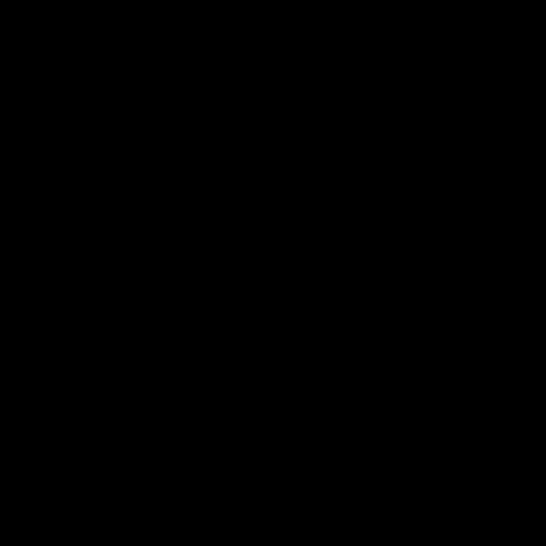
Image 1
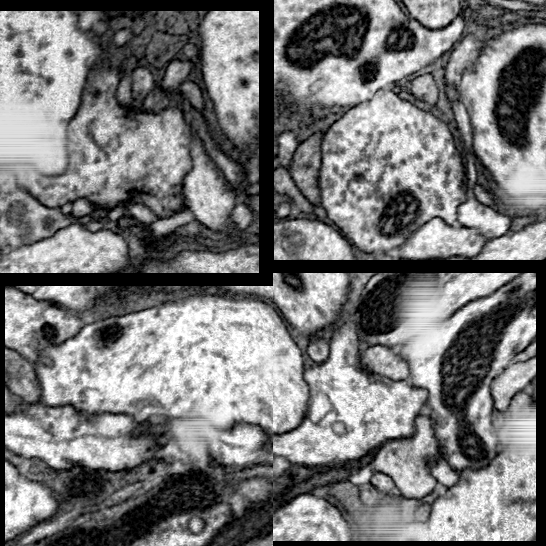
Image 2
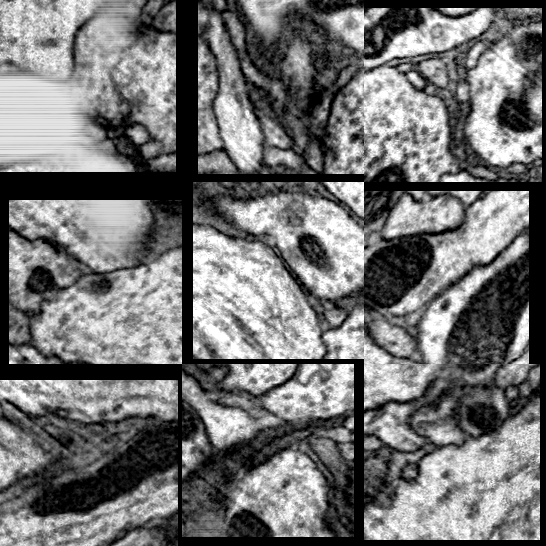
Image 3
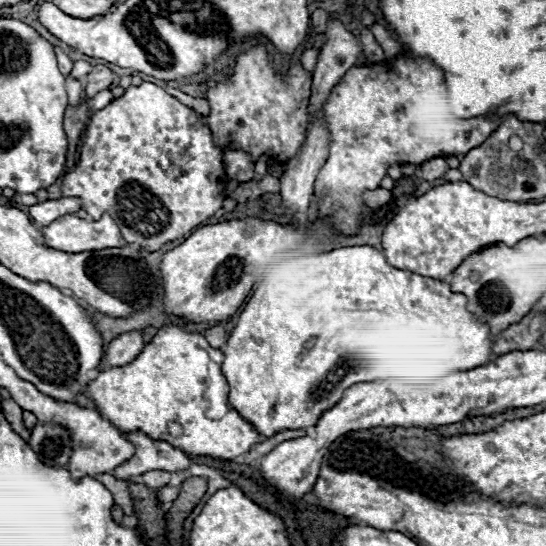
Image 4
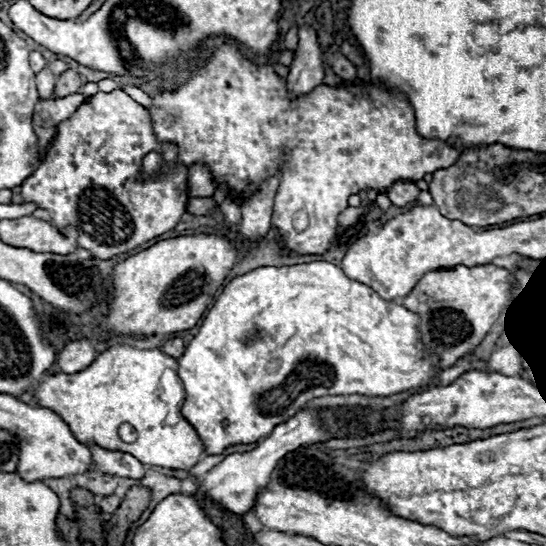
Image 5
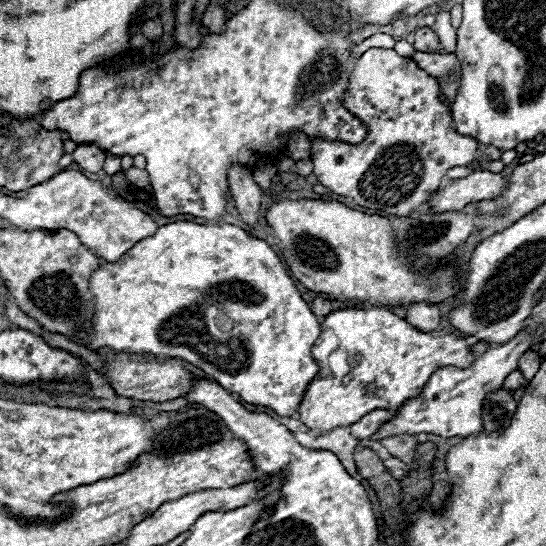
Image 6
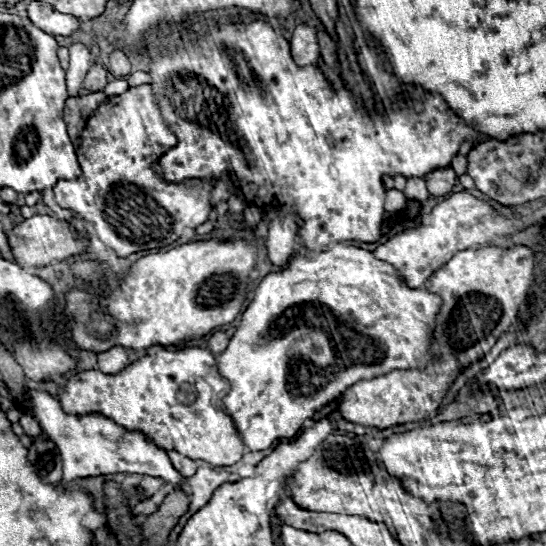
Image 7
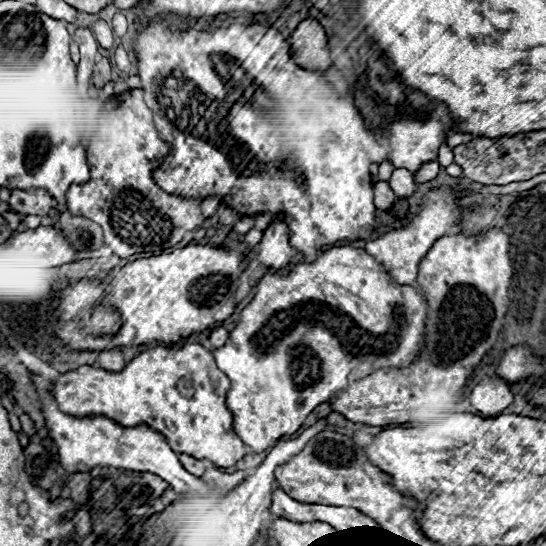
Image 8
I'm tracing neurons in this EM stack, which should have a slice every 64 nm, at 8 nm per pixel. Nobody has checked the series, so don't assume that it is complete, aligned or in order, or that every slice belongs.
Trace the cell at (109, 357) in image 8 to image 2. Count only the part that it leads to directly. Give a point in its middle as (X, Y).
(379, 360)

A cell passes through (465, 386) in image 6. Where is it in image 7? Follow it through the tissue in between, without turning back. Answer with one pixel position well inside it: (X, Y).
(91, 445)

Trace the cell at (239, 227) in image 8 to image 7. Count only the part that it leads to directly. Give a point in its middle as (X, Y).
(251, 215)

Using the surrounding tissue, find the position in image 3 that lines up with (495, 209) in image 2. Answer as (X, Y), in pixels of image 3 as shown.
(476, 175)

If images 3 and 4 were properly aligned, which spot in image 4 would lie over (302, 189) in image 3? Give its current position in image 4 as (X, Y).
(241, 208)

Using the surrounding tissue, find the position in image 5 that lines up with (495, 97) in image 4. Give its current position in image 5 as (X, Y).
(465, 120)

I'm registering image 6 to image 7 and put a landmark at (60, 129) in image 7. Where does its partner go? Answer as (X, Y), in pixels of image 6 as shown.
(465, 86)

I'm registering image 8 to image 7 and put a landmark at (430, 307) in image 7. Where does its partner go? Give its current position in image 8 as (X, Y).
(430, 300)

